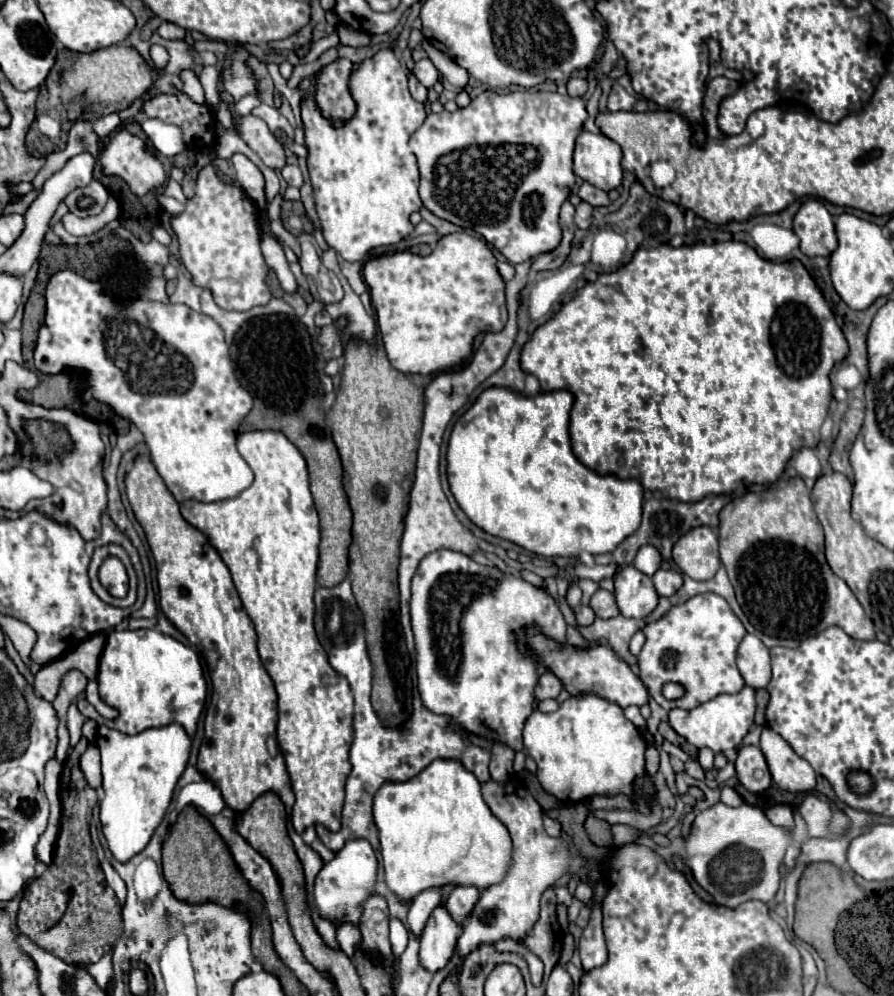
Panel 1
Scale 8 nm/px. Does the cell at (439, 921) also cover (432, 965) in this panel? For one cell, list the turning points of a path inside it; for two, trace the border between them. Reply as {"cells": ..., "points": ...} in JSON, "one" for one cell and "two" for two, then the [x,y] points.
{"cells":"one","points":[[436,958]]}

